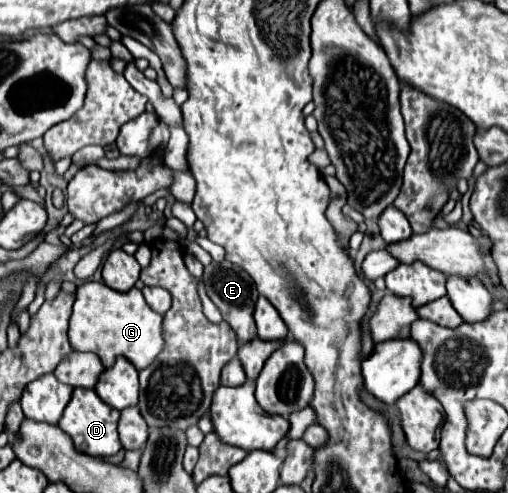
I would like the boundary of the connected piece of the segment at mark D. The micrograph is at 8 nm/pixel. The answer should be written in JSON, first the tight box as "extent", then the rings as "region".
{"extent":[59,389,121,457],"region":[[[75,389],[71,401],[65,407],[65,413],[59,421],[59,427],[73,439],[75,449],[79,453],[95,455],[95,457],[111,457],[121,449],[119,433],[117,433],[117,421],[119,421],[119,411],[109,407],[95,395],[93,389]]]}

